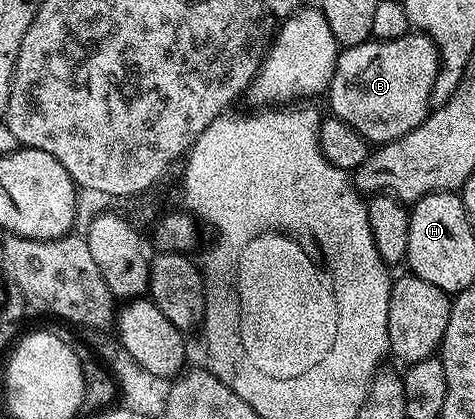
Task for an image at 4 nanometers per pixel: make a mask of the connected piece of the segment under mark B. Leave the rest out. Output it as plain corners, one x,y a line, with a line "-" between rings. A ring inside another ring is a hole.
409,33
397,39
372,39
362,45
343,48
336,56
336,68
332,84
326,92
326,100
332,106
331,114
346,121
369,144
389,143
422,125
430,110
430,89
434,89
434,77
438,77
440,50
428,35

